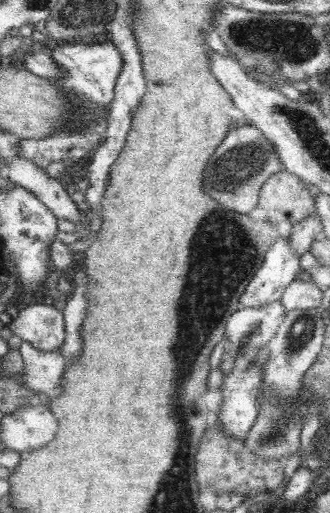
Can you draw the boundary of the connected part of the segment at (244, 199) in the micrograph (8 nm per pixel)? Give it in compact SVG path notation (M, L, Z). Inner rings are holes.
M245 121L234 124L222 144L209 158L206 167L205 191L223 207L239 214L249 214L258 207L263 184L273 174L285 170L276 147L256 125Z

